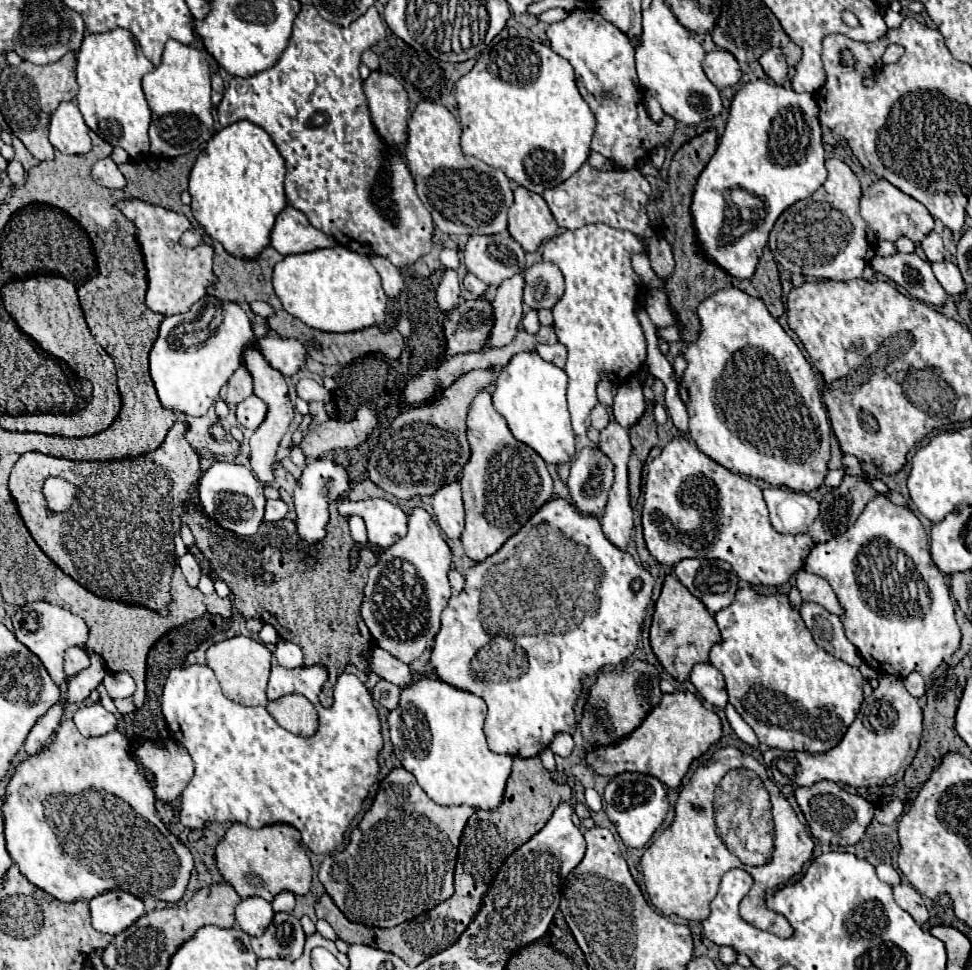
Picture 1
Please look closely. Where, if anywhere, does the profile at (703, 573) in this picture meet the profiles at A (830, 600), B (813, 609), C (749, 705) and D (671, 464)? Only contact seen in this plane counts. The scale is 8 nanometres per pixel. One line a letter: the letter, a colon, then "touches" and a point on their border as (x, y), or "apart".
A: apart
B: apart
C: touches (730, 603)
D: touches (712, 559)

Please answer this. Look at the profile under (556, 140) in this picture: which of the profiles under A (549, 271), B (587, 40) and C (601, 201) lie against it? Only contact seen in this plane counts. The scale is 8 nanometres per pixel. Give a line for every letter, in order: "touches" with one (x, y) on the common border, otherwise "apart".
A: apart
B: touches (579, 90)
C: touches (564, 180)

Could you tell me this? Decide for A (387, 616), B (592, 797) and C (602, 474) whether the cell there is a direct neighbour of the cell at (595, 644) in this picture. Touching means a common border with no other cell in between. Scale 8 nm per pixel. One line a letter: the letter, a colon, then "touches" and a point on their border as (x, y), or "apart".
A: touches (440, 620)
B: apart
C: touches (582, 512)

